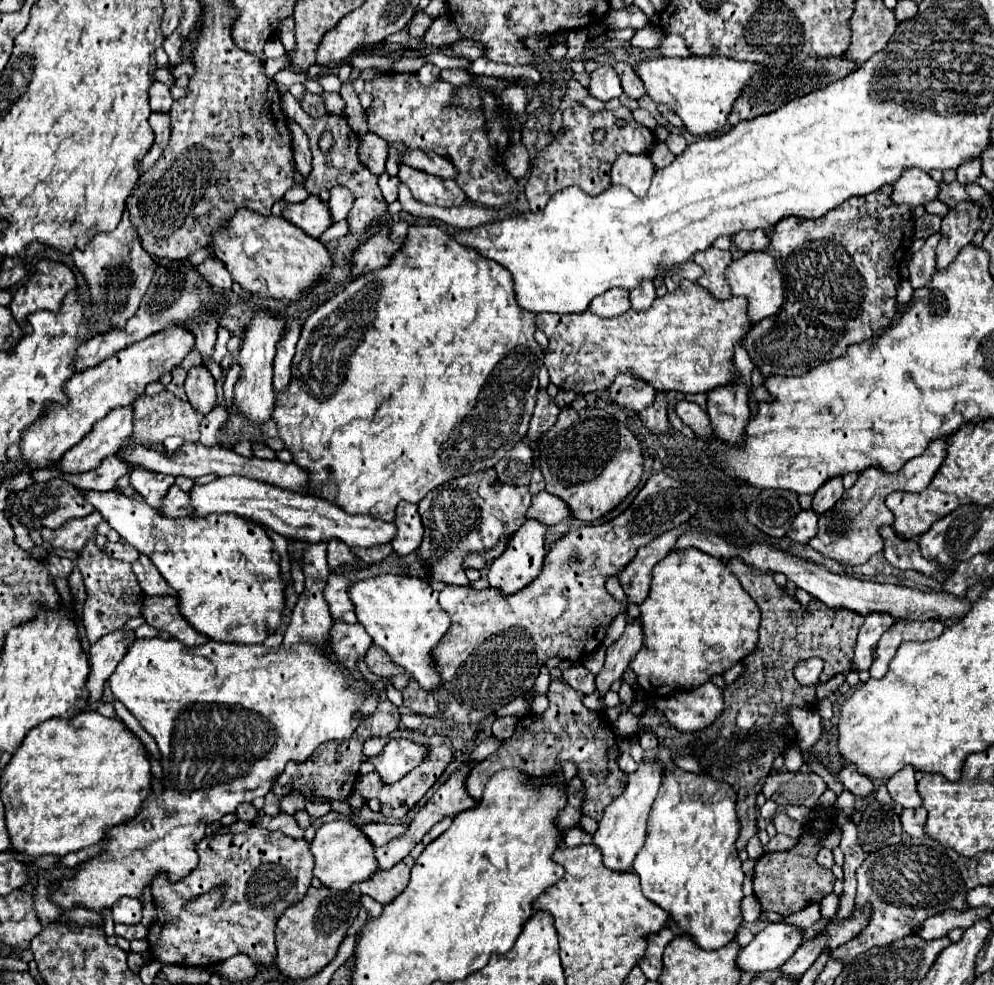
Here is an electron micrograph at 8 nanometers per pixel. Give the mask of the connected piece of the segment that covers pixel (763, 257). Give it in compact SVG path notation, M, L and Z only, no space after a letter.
M752 252L732 262L726 280L734 296L746 296L750 310L762 312L762 318L776 314L784 300L782 276L776 260L768 252Z

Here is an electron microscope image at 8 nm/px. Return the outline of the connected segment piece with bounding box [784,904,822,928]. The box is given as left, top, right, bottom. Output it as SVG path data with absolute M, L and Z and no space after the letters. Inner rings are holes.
M808 904L804 910L788 916L784 920L794 924L794 926L800 926L800 928L810 928L816 920L820 920L820 916L822 916L820 914L820 904Z

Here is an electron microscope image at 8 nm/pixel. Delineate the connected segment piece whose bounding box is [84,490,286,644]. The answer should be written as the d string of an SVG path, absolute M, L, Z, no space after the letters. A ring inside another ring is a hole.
M84 490L84 498L104 516L104 520L138 552L146 554L160 570L164 580L178 592L182 616L208 638L218 642L238 644L262 644L272 636L280 624L286 608L286 580L280 572L278 554L274 542L266 534L264 526L232 514L208 514L204 518L166 518L160 516L152 506L124 496L118 490L98 492Z

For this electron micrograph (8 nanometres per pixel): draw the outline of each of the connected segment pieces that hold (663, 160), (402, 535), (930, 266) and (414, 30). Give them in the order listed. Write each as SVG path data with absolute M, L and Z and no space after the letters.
M656 142L656 146L652 148L650 154L652 154L650 160L652 160L652 164L654 164L656 168L664 168L664 166L668 166L668 164L674 160L674 154L666 148L664 142Z
M400 504L400 508L396 508L396 518L394 518L394 524L396 524L396 536L392 538L392 548L396 550L396 554L404 556L404 554L410 554L414 552L420 542L422 542L422 534L424 534L424 528L422 528L422 520L420 520L420 514L418 514L418 506L416 504Z
M940 232L932 234L924 246L912 256L908 270L910 270L910 284L912 288L924 288L930 284L934 272L936 272L936 246L940 242Z
M418 10L418 12L414 14L414 18L410 20L410 24L408 24L408 34L410 34L412 38L422 38L430 24L432 24L432 18L428 18L422 10Z

